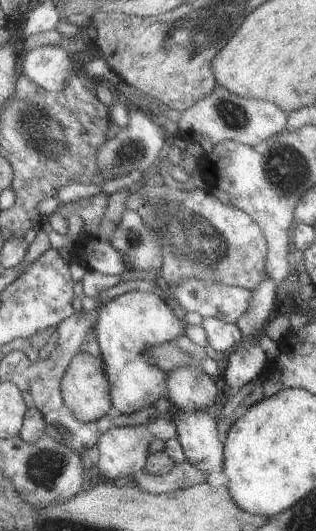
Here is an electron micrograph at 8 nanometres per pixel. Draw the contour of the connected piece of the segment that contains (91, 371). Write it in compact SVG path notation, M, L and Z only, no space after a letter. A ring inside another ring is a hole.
M79 350L73 354L60 380L60 395L73 418L81 422L90 423L107 414L111 406L101 359Z

